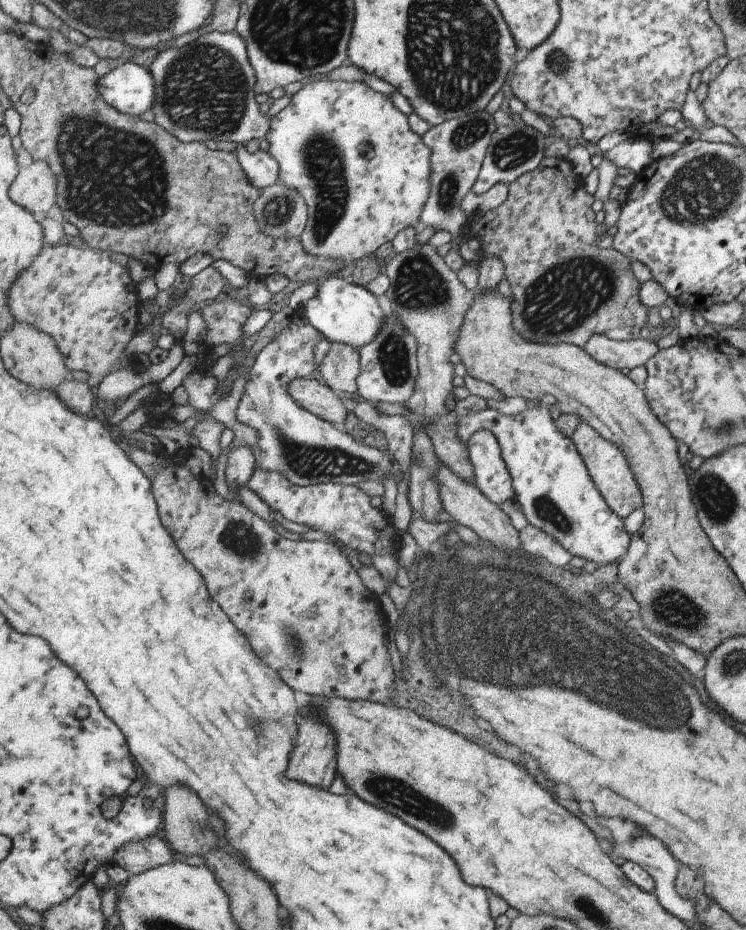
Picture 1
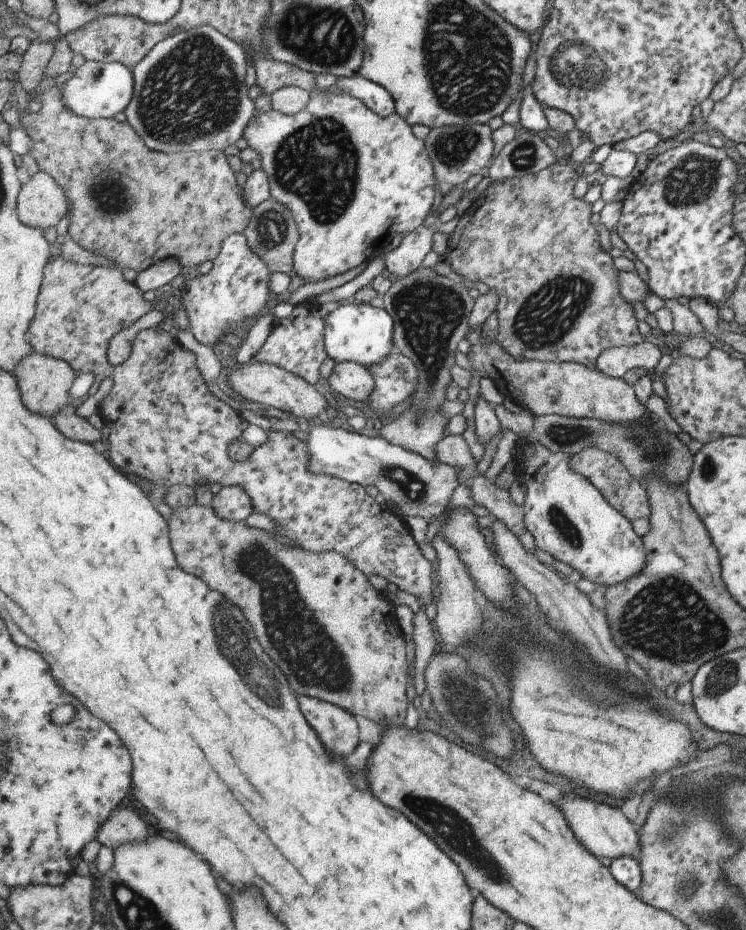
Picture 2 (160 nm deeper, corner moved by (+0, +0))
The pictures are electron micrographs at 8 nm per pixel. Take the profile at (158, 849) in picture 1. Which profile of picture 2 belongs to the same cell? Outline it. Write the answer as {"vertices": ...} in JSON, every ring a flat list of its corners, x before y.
{"vertices":[[129,806,117,808,113,818,100,828,97,840,113,850,125,842,137,842,147,838,147,824,143,818]]}

